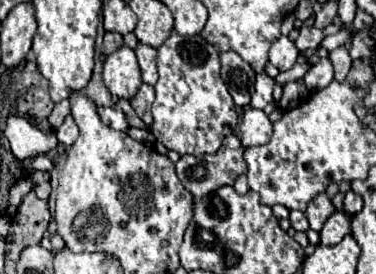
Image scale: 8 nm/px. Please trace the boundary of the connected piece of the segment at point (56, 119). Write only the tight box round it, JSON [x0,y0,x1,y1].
[49,100,69,130]

